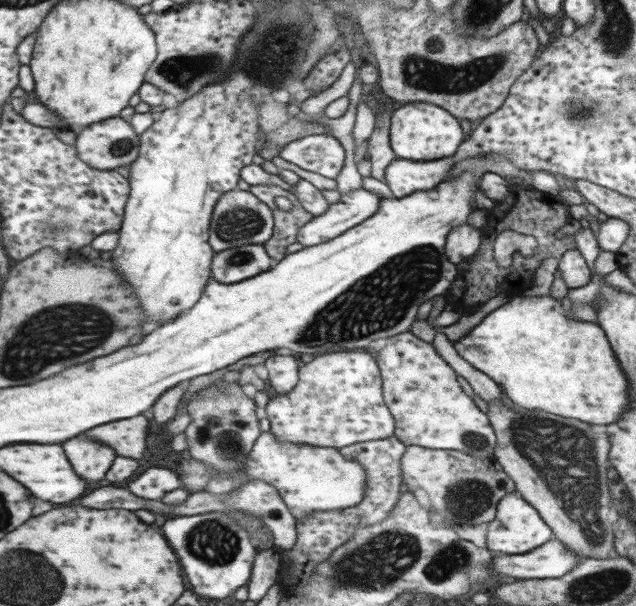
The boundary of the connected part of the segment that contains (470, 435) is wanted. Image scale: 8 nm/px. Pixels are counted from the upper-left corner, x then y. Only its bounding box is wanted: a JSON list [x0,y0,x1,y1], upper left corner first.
[373,331,497,459]

